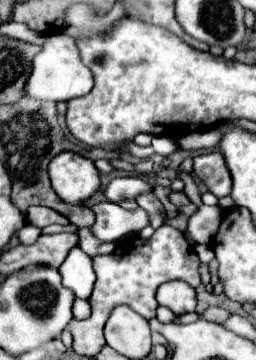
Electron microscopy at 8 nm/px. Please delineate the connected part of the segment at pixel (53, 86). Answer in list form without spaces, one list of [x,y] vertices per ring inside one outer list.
[[[54,33],[48,35],[42,51],[34,57],[32,63],[32,73],[26,79],[26,87],[24,87],[24,97],[30,99],[38,99],[38,101],[70,101],[82,95],[88,95],[92,91],[94,79],[90,69],[80,61],[80,53],[78,47],[74,43],[74,39],[66,33]]]

